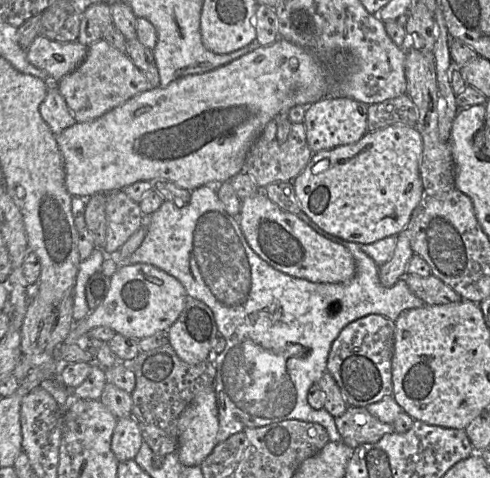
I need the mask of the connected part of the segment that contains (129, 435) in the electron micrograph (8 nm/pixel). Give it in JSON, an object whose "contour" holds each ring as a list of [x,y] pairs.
{"contour":[[[132,415],[117,420],[111,448],[119,462],[135,459],[142,442],[140,428]]]}

